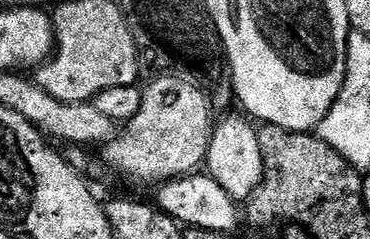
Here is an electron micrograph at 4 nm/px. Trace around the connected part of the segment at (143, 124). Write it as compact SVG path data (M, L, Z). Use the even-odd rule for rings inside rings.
M160 74L156 81L142 92L142 106L138 114L127 125L128 132L117 135L103 145L104 160L116 172L125 172L144 184L159 186L167 181L186 176L197 171L196 168L208 159L208 141L212 139L214 127L213 109L210 107L209 97L199 83L191 84L183 80L180 74Z

